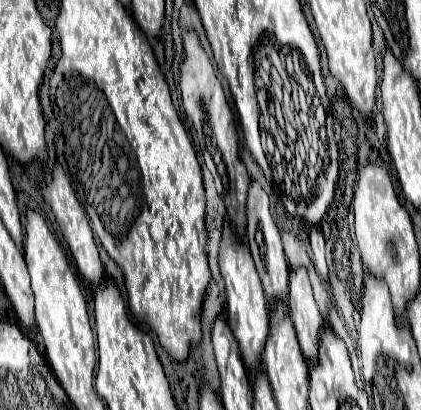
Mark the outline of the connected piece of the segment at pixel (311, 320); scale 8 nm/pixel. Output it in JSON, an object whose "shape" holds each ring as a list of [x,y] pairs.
{"shape":[[[304,267],[290,271],[290,293],[288,293],[290,317],[294,321],[298,341],[306,359],[314,361],[318,355],[318,333],[322,327],[322,317],[312,293],[308,271]]]}

